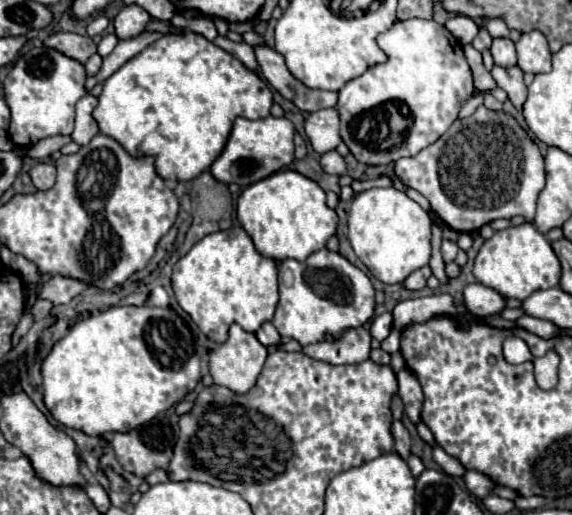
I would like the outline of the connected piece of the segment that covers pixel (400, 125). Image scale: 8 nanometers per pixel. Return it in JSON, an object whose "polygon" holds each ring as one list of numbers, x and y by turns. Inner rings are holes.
{"polygon":[[408,19,396,21,388,31,376,37,376,43,386,53,386,63,376,63,368,71,340,89,336,111,340,115,340,135,352,155,366,165,388,165,406,155,416,155,422,147,428,147,442,137,456,121,460,107,474,95,472,71,462,53,458,39,450,35,444,25,432,19]]}

